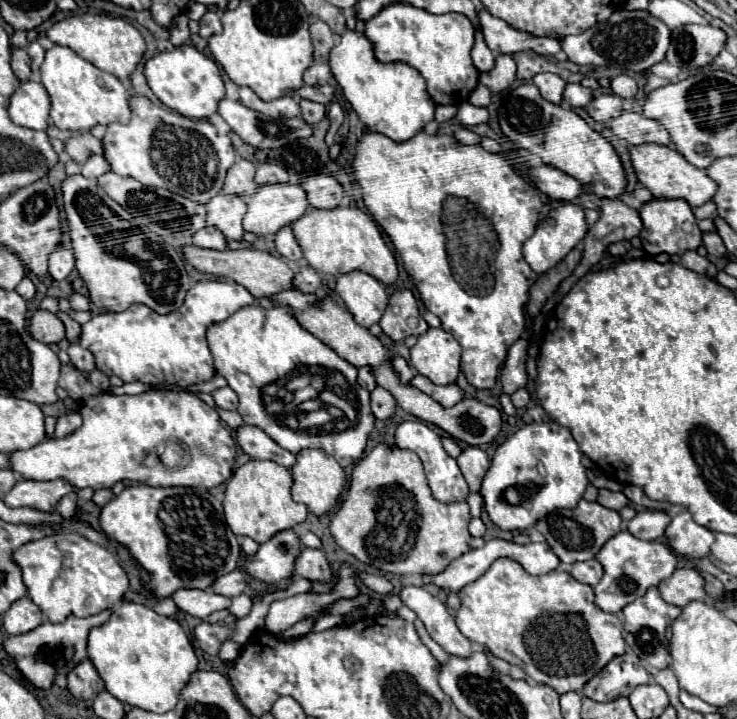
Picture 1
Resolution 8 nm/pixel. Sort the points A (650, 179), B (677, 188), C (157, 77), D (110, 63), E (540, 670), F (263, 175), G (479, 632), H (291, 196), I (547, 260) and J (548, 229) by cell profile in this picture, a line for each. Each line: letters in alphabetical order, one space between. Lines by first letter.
A B
C
D
E G
F
H
I J

